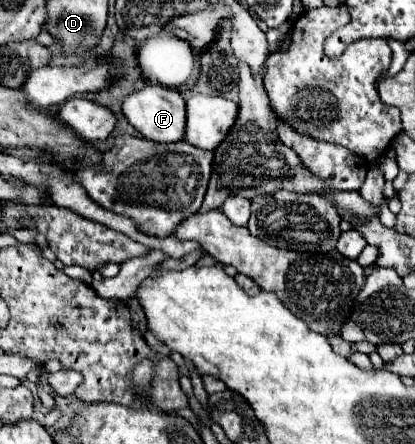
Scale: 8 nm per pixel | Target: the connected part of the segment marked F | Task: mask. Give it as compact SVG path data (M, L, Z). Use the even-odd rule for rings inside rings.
M146 83L142 89L136 89L124 97L122 113L128 119L128 123L144 139L158 141L158 143L174 143L174 141L180 141L184 137L186 109L184 109L184 99L180 95L180 91L176 91L176 89Z

